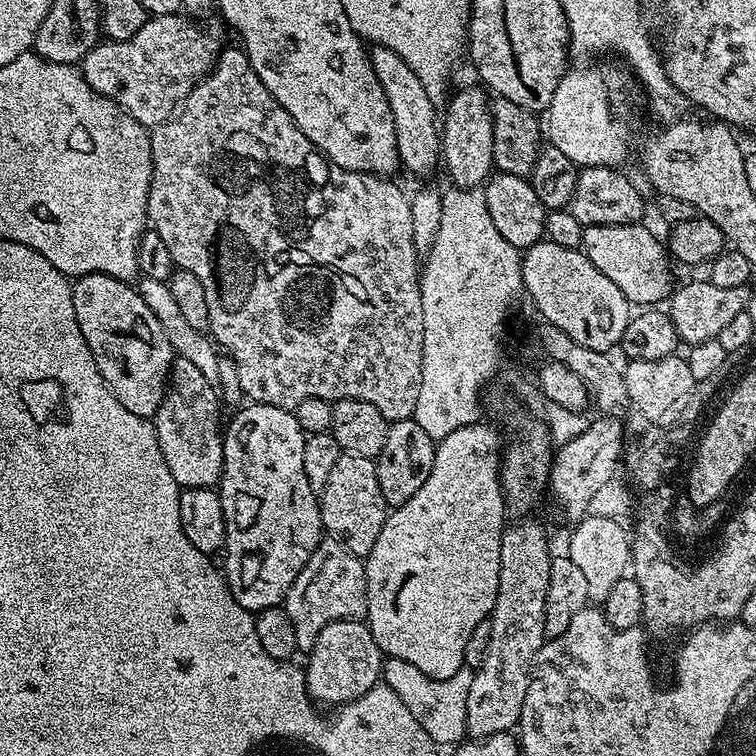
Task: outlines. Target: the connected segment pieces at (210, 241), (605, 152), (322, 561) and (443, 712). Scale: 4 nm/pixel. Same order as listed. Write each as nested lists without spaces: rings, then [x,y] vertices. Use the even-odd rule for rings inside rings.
[[[225,47],[216,58],[211,72],[186,94],[172,117],[151,129],[152,177],[148,195],[148,224],[157,232],[170,249],[176,268],[190,270],[190,274],[202,282],[206,290],[206,306],[210,306],[211,339],[237,363],[242,390],[249,401],[257,405],[278,406],[294,410],[305,398],[345,400],[358,398],[378,406],[389,422],[411,420],[415,414],[422,383],[423,314],[420,293],[421,265],[414,246],[414,218],[410,218],[412,202],[392,178],[381,178],[371,172],[351,172],[333,164],[323,152],[319,152],[298,130],[294,118],[273,98],[270,90],[262,86],[262,78],[254,74],[250,58],[243,47]],[[360,196],[360,224],[307,224],[308,219],[324,220],[328,212],[324,208],[296,208],[299,200],[356,200]]]
[[[596,64],[593,68],[569,67],[546,109],[547,143],[562,150],[562,154],[580,168],[620,168],[632,152],[632,143],[636,140],[638,81],[631,68],[619,67],[612,64]]]
[[[331,538],[321,539],[320,545],[310,554],[306,566],[294,578],[290,590],[284,595],[282,605],[286,614],[290,614],[290,622],[294,622],[294,639],[298,641],[298,649],[301,653],[307,654],[314,646],[318,634],[330,626],[330,622],[339,620],[364,620],[368,614],[368,591],[366,590],[366,570],[364,569],[364,560],[356,556],[339,540]]]
[[[389,656],[384,662],[382,680],[390,690],[394,690],[394,694],[398,694],[398,698],[402,698],[406,710],[410,710],[410,714],[418,718],[418,726],[422,726],[422,730],[430,734],[433,744],[456,746],[466,736],[466,700],[469,697],[473,673],[473,669],[463,667],[450,678],[435,680],[422,674],[418,666],[410,666],[410,662],[402,662],[402,658]]]

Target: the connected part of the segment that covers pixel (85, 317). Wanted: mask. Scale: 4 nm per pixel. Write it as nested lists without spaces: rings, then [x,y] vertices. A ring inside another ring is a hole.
[[[91,272],[75,277],[71,286],[78,326],[94,354],[102,378],[118,402],[128,400],[128,404],[132,404],[130,414],[155,417],[174,359],[162,322],[154,318],[154,310],[146,306],[139,291],[127,280]]]

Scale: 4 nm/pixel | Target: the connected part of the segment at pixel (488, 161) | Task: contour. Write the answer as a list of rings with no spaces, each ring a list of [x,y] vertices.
[[[483,87],[464,88],[461,92],[451,93],[442,116],[440,154],[443,167],[448,167],[448,180],[458,187],[481,187],[493,175],[494,122],[490,96]]]

